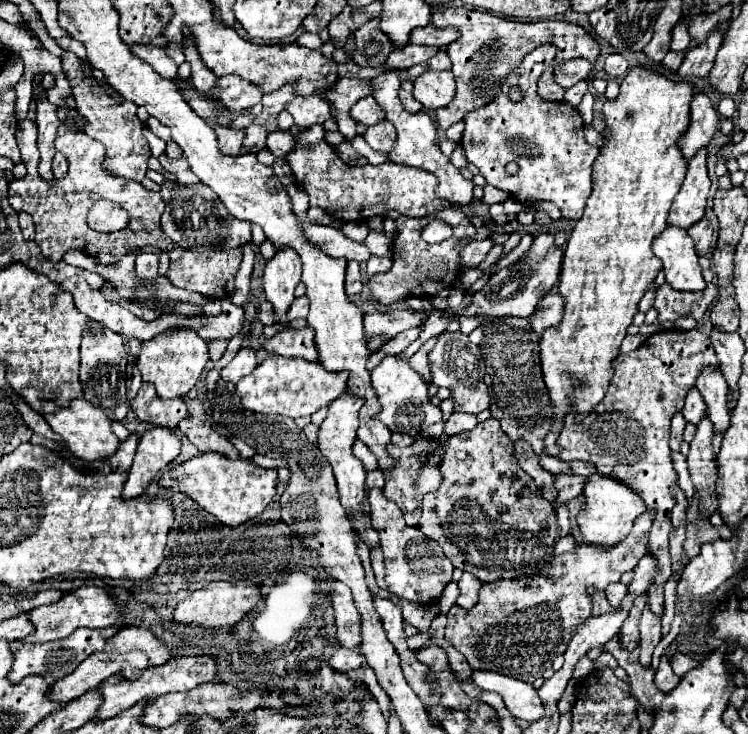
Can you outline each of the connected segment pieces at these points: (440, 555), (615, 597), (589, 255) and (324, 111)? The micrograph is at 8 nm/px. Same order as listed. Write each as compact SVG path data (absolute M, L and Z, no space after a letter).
M369 489L367 501L371 505L371 525L377 529L381 537L381 549L385 555L385 583L391 593L405 597L415 603L431 603L439 599L443 587L451 581L453 565L449 557L443 553L441 545L427 539L419 527L409 527L403 519L401 509L389 501L381 489Z
M611 583L605 589L605 595L607 595L607 599L609 599L609 603L613 607L619 607L621 601L623 601L623 597L627 595L627 585L623 585L623 583Z
M637 65L623 77L619 97L607 99L603 105L605 141L593 163L593 191L587 199L583 217L577 221L567 241L559 273L559 293L565 297L565 313L561 323L547 329L539 341L543 381L555 407L553 431L549 431L545 439L547 455L559 453L555 439L561 433L567 407L573 407L577 415L583 417L603 399L613 377L609 363L619 355L619 345L637 313L637 305L661 269L659 257L651 251L651 241L655 233L661 233L667 227L669 207L687 173L687 159L681 155L679 139L689 125L689 103L693 93L695 87L691 83L671 81L653 69Z
M319 95L297 97L285 109L293 115L295 123L301 127L311 127L311 125L323 123L331 117L331 105L325 99L321 99Z

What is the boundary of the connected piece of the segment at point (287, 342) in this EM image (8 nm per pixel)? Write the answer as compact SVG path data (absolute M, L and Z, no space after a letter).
M285 329L285 333L277 333L273 339L263 343L263 349L283 357L305 357L309 361L317 361L319 353L315 353L313 329Z

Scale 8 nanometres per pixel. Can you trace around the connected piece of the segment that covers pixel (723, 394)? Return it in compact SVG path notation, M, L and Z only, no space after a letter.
M705 365L697 377L695 387L703 395L707 403L707 415L715 425L715 433L725 433L729 425L729 409L727 409L727 381L721 369L715 365Z

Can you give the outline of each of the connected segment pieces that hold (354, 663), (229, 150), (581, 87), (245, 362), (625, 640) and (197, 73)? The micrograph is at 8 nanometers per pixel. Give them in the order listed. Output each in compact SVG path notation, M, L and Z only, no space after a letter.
M357 645L357 647L353 647L353 649L337 649L337 651L331 655L329 665L331 665L335 671L347 673L347 671L351 671L351 669L361 667L365 661L367 661L367 659L363 657L361 647Z
M217 125L217 127L215 127L215 133L217 133L217 139L219 139L219 149L223 149L223 153L233 155L233 157L241 153L243 137L245 137L243 131L235 131L235 129Z
M579 81L579 83L575 83L573 87L569 87L567 91L565 91L565 101L569 103L569 105L573 105L573 107L577 107L579 103L581 103L581 97L587 93L587 81Z
M243 347L243 349L235 355L235 359L221 371L221 377L223 377L225 381L237 383L241 377L249 375L249 373L255 369L255 365L257 365L257 353L255 353L255 349Z
M646 593L637 596L629 611L629 617L625 619L625 623L621 627L621 645L627 651L633 651L639 645L639 619L641 619L646 603Z
M187 49L185 57L187 57L189 65L191 65L191 81L193 81L193 85L199 91L211 89L211 85L215 85L217 77L209 69L203 69L203 61L199 61L199 53L195 53L195 49Z

